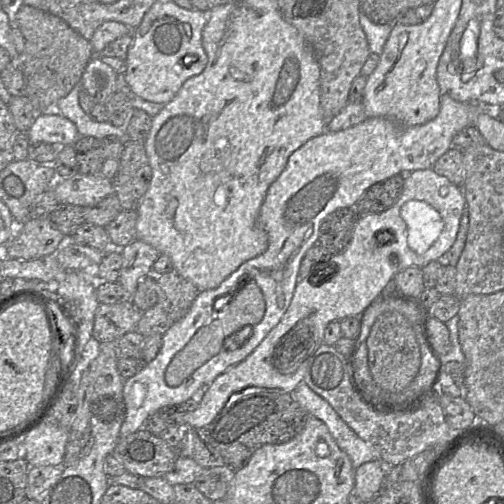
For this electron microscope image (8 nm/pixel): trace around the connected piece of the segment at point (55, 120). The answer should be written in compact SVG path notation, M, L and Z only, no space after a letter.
M39 111L25 135L29 142L45 142L56 147L74 146L80 137L75 124L57 111Z

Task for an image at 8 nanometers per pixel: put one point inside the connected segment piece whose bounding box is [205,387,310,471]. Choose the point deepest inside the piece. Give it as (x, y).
(256, 416)

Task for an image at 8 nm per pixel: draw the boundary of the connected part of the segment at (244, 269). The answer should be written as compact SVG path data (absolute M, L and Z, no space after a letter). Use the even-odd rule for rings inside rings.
M443 94L438 115L423 125L404 127L387 118L367 118L345 130L325 130L295 150L289 156L285 169L269 186L260 207L258 223L268 236L267 249L241 264L217 288L199 292L188 313L174 322L162 336L162 346L156 357L142 365L134 376L124 380L125 419L120 427L120 438L142 429L145 420L163 408L183 404L254 351L288 309L298 283L301 262L306 252L317 244L320 225L327 215L355 205L369 187L380 181L397 174L432 169L435 162L452 147L454 136L468 126L475 126L484 108L485 105L461 103ZM247 325L252 325L252 336L237 348L225 348L225 341L238 339L239 331Z

